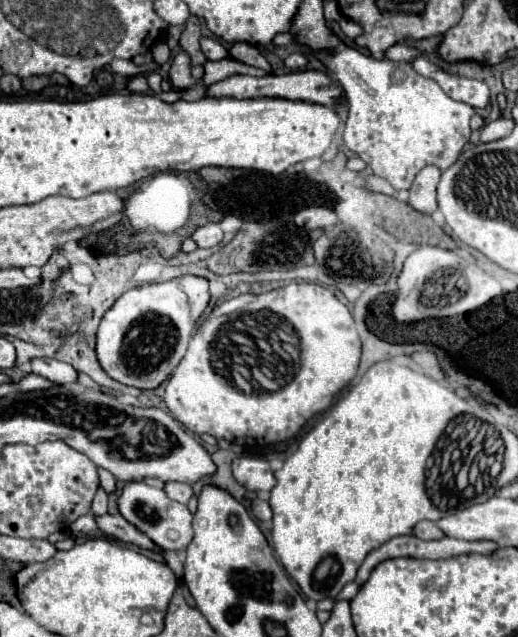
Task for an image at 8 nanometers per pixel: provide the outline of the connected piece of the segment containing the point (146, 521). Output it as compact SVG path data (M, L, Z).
M131 481L125 485L119 497L119 511L129 523L133 523L139 531L143 531L147 537L151 537L157 545L161 545L167 551L185 551L193 539L191 513L187 505L169 499L163 489L149 487L143 481Z

